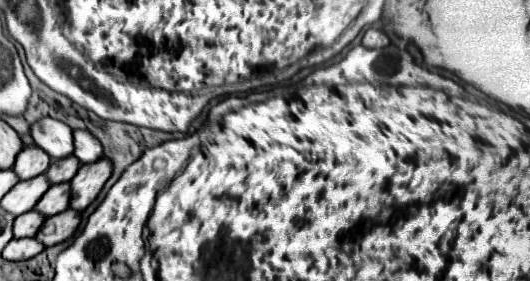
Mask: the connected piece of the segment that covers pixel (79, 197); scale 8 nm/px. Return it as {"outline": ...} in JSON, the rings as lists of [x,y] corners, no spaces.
{"outline":[[[99,158],[95,164],[85,164],[77,170],[71,184],[71,202],[69,208],[83,212],[101,192],[103,184],[111,176],[111,162],[107,158]]]}

